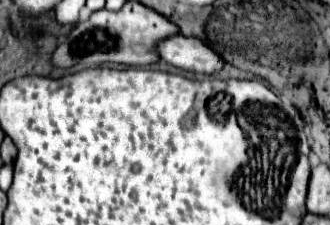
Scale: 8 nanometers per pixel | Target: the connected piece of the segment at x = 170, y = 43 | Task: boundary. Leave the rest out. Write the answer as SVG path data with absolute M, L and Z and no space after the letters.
M172 35L162 41L158 41L156 51L160 59L172 67L192 71L192 73L216 73L224 67L224 61L206 47L200 39L184 37L184 35Z

